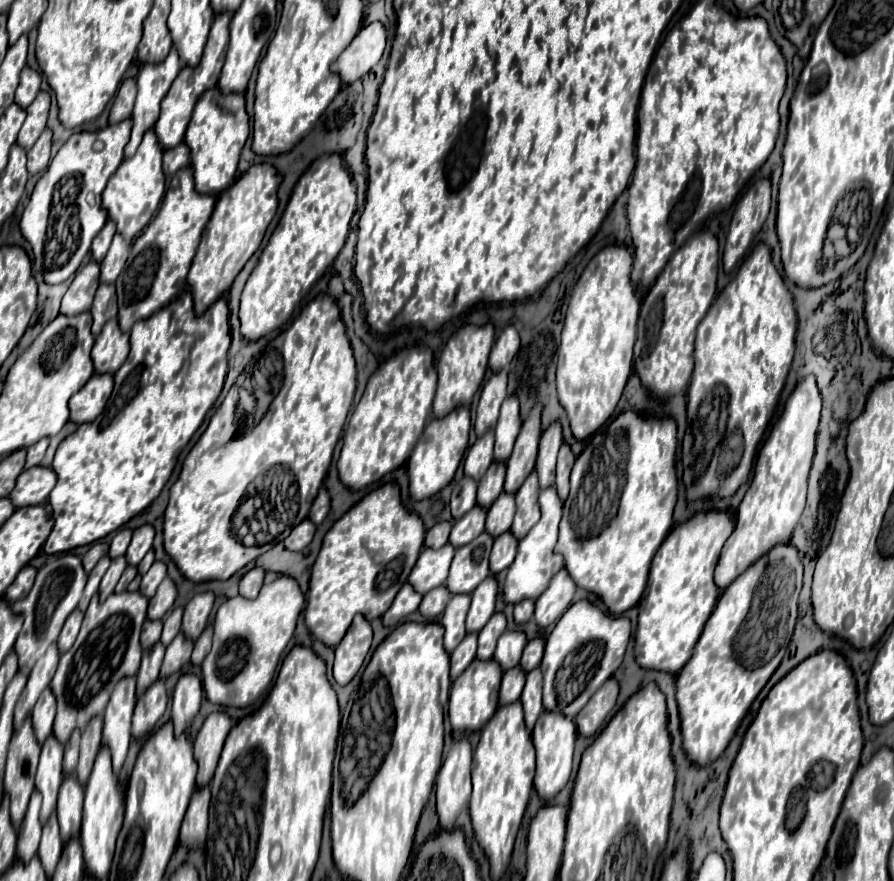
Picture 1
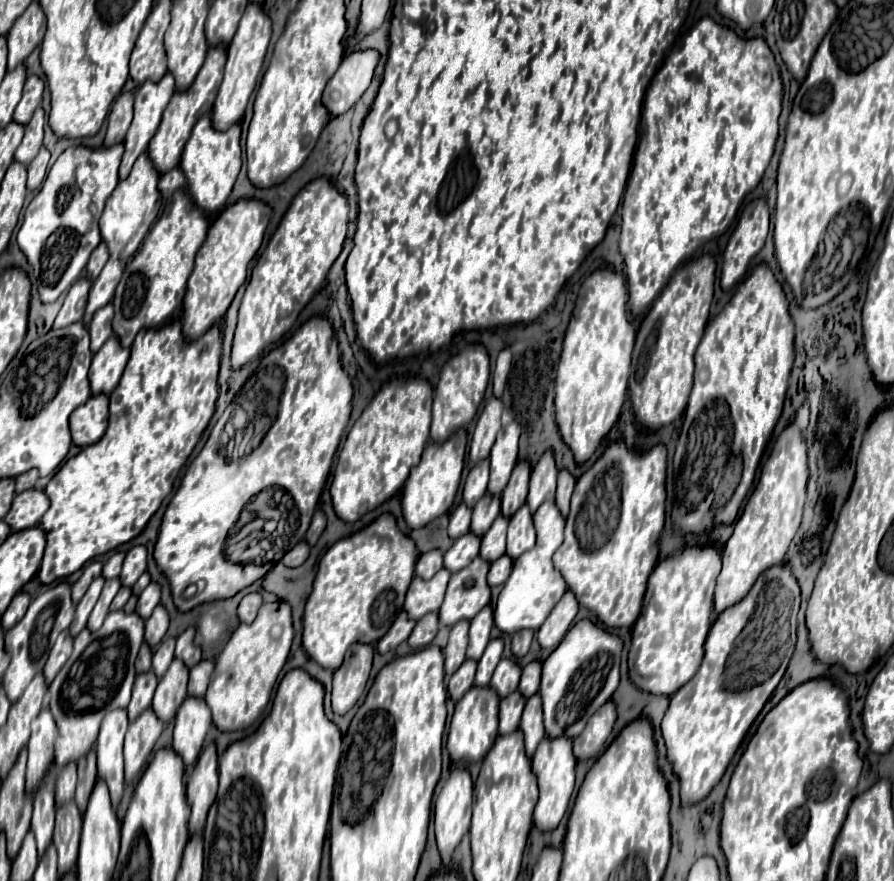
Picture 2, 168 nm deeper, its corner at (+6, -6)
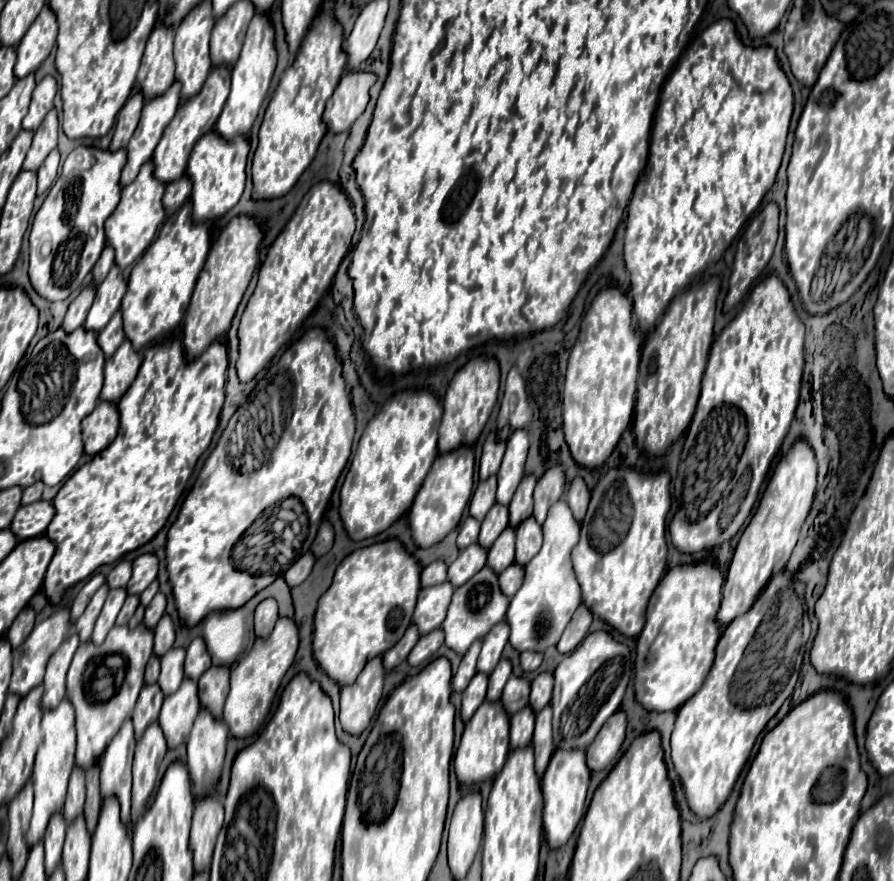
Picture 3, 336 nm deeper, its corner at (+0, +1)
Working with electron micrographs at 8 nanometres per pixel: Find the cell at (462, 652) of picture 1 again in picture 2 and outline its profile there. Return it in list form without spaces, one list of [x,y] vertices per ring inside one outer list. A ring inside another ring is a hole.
[[[466,658],[462,666],[448,678],[448,694],[454,702],[462,698],[462,694],[474,684],[474,672],[476,672],[476,662],[472,658]]]

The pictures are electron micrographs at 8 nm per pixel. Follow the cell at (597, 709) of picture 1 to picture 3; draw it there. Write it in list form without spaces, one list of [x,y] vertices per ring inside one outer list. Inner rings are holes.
[[[616,711],[616,715],[612,715],[612,719],[608,719],[608,723],[600,729],[596,743],[592,743],[592,747],[588,747],[586,751],[590,771],[604,771],[612,767],[624,743],[624,737],[626,737],[626,715],[624,711]]]

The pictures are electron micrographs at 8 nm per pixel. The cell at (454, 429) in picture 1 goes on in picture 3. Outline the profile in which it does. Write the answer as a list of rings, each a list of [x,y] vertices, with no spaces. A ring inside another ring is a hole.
[[[460,447],[448,455],[438,455],[432,471],[428,473],[424,487],[418,491],[414,505],[408,513],[412,539],[418,547],[428,549],[440,543],[462,519],[462,513],[472,497],[474,489],[474,453],[470,447]]]

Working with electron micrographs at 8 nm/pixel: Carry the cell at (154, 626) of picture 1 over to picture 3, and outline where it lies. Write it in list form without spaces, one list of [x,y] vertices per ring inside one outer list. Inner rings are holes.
[[[152,655],[152,659],[148,661],[148,667],[146,667],[146,685],[156,683],[158,675],[160,675],[160,659],[156,659],[156,655]]]

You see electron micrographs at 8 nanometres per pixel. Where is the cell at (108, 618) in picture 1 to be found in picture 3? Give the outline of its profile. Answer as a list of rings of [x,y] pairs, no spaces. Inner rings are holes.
[[[116,625],[100,647],[86,643],[80,645],[80,651],[76,651],[68,671],[68,699],[76,709],[76,765],[80,769],[90,769],[96,765],[98,757],[104,753],[122,723],[132,715],[140,689],[144,687],[144,669],[152,655],[152,639],[154,633],[144,625],[138,625],[136,629]],[[108,657],[124,661],[124,665],[108,663]],[[86,665],[90,667],[88,671]]]

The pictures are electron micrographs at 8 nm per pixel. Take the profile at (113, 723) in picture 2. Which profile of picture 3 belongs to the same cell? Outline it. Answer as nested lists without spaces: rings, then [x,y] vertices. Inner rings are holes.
[[[126,719],[124,727],[106,747],[100,759],[100,793],[102,799],[116,797],[122,807],[122,823],[130,821],[130,789],[132,789],[132,759],[134,759],[134,731],[132,721]]]

